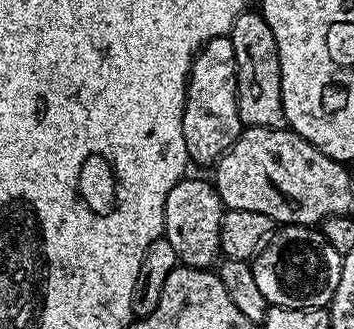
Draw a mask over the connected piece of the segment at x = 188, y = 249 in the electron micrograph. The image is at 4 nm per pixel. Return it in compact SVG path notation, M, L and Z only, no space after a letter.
M185 176L177 185L170 187L164 208L163 236L174 247L177 262L191 269L212 269L217 264L220 252L220 228L224 204L211 180Z

